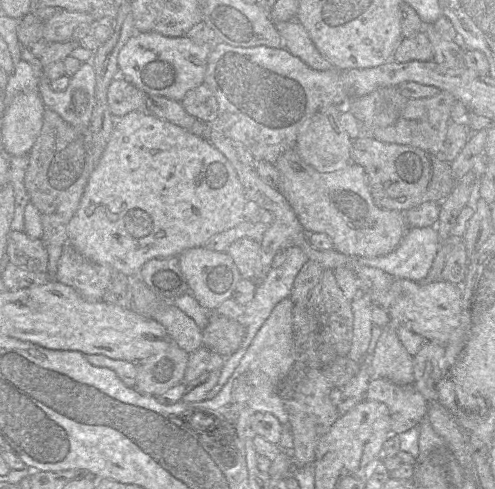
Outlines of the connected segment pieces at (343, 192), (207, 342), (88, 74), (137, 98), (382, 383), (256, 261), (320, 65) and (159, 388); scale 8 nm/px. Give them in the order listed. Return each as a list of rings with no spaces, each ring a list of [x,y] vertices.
[[[295,148],[285,151],[274,162],[279,172],[278,189],[295,212],[302,228],[308,233],[325,233],[333,244],[333,249],[350,257],[377,257],[386,255],[398,247],[409,227],[404,212],[379,208],[371,195],[368,177],[358,164],[350,163],[345,168],[321,173],[306,164]]]
[[[221,315],[202,329],[202,346],[225,359],[239,348],[245,332],[237,319]]]
[[[22,46],[21,59],[33,69],[40,71],[38,92],[45,108],[59,114],[67,123],[76,127],[89,127],[95,105],[95,71],[90,62],[82,62],[79,69],[69,78],[68,86],[55,92],[49,80],[43,76],[43,66],[28,48]]]
[[[117,76],[108,88],[107,102],[111,114],[120,118],[131,111],[146,111],[147,96],[127,79]]]
[[[379,377],[370,379],[365,399],[386,404],[391,417],[391,434],[418,426],[426,418],[429,406],[414,384],[400,385]]]
[[[254,236],[244,237],[231,243],[226,252],[233,259],[244,279],[260,280],[260,241]]]
[[[297,19],[277,23],[276,28],[283,40],[283,48],[300,58],[309,67],[319,71],[333,68],[318,51],[308,32]]]
[[[170,341],[168,348],[135,361],[135,388],[143,394],[158,396],[182,383],[189,355],[174,341]]]

